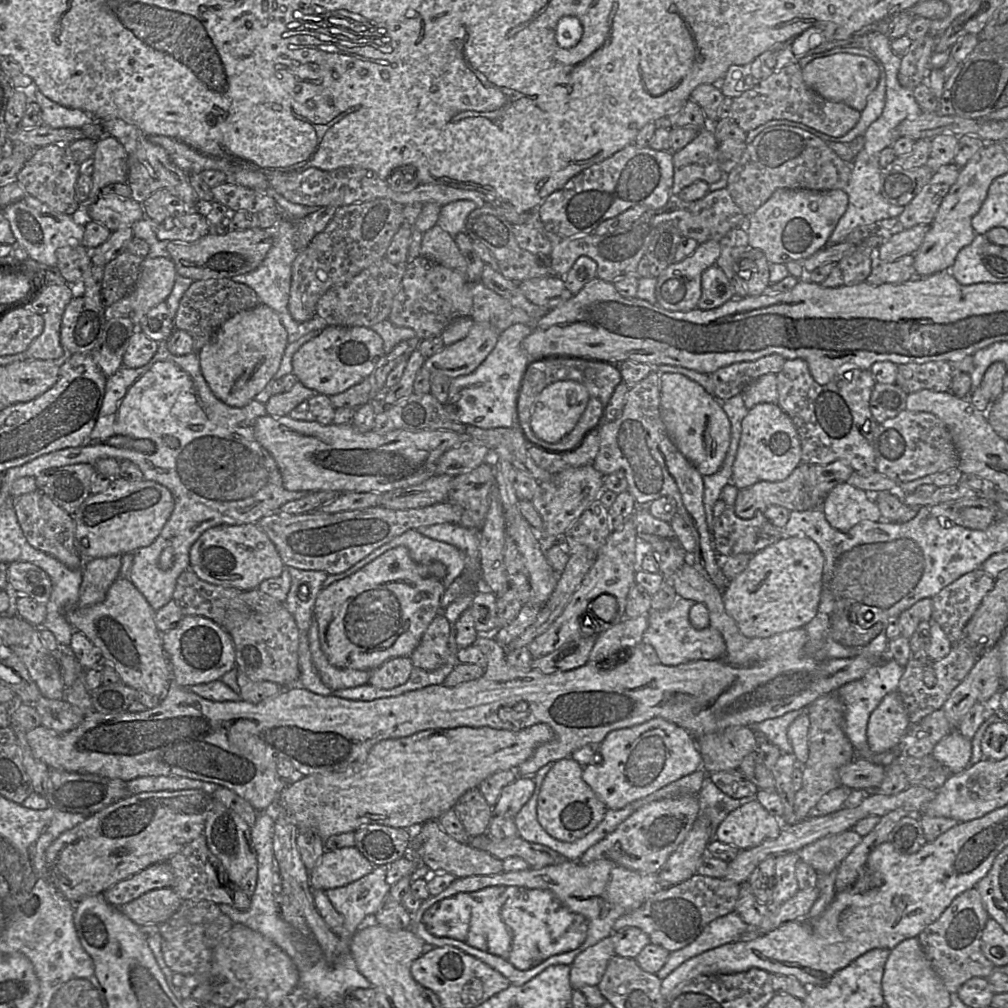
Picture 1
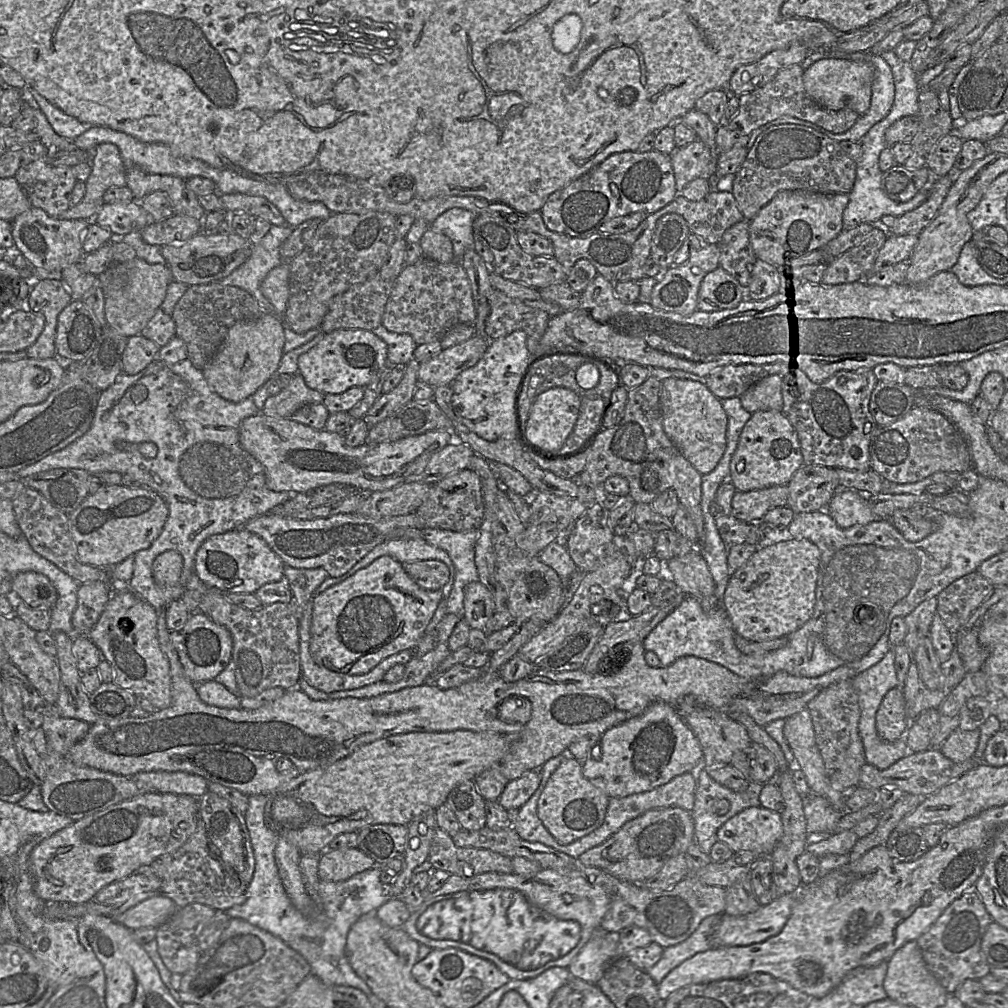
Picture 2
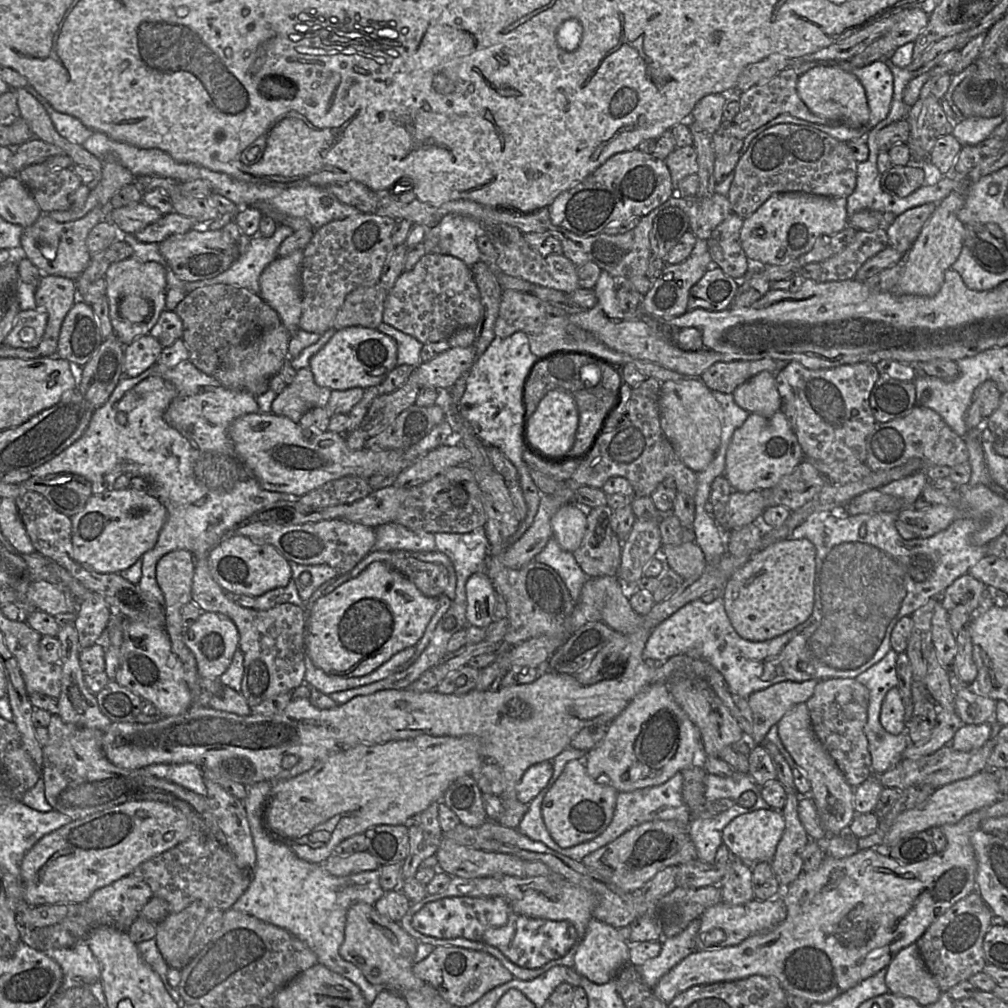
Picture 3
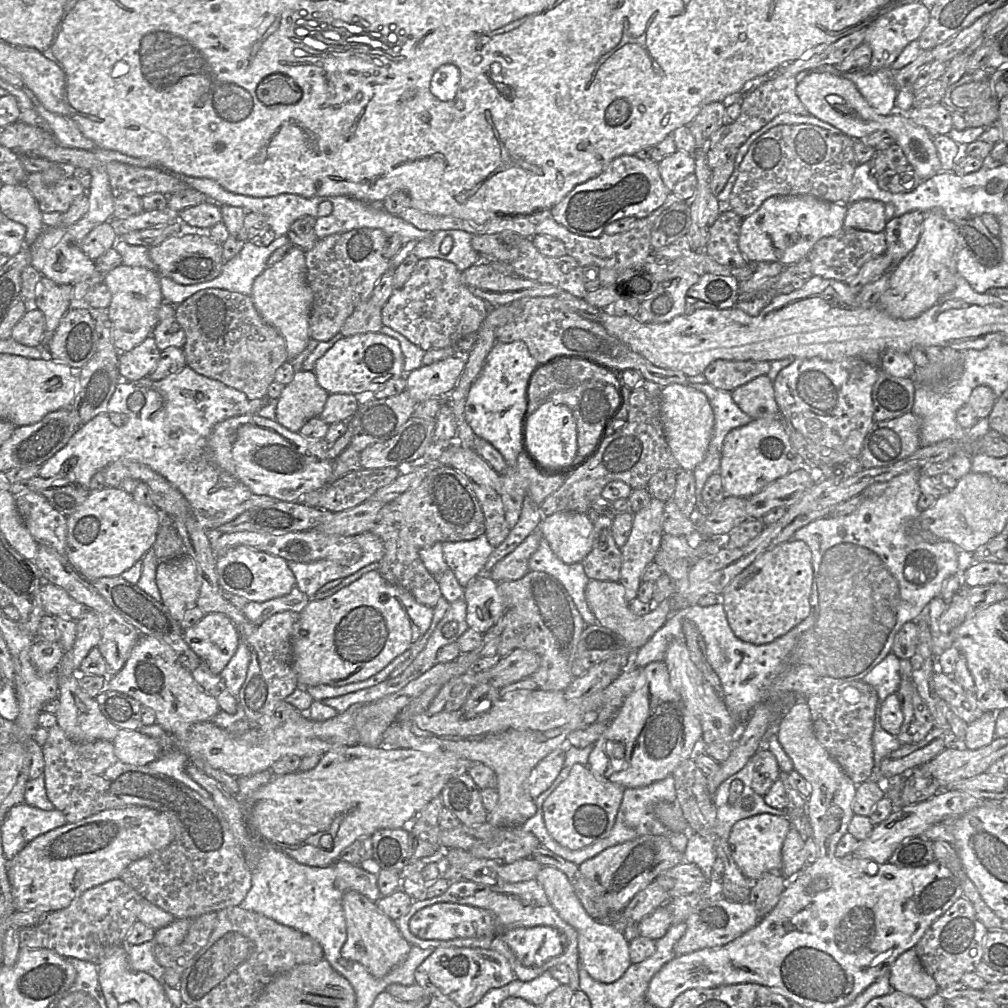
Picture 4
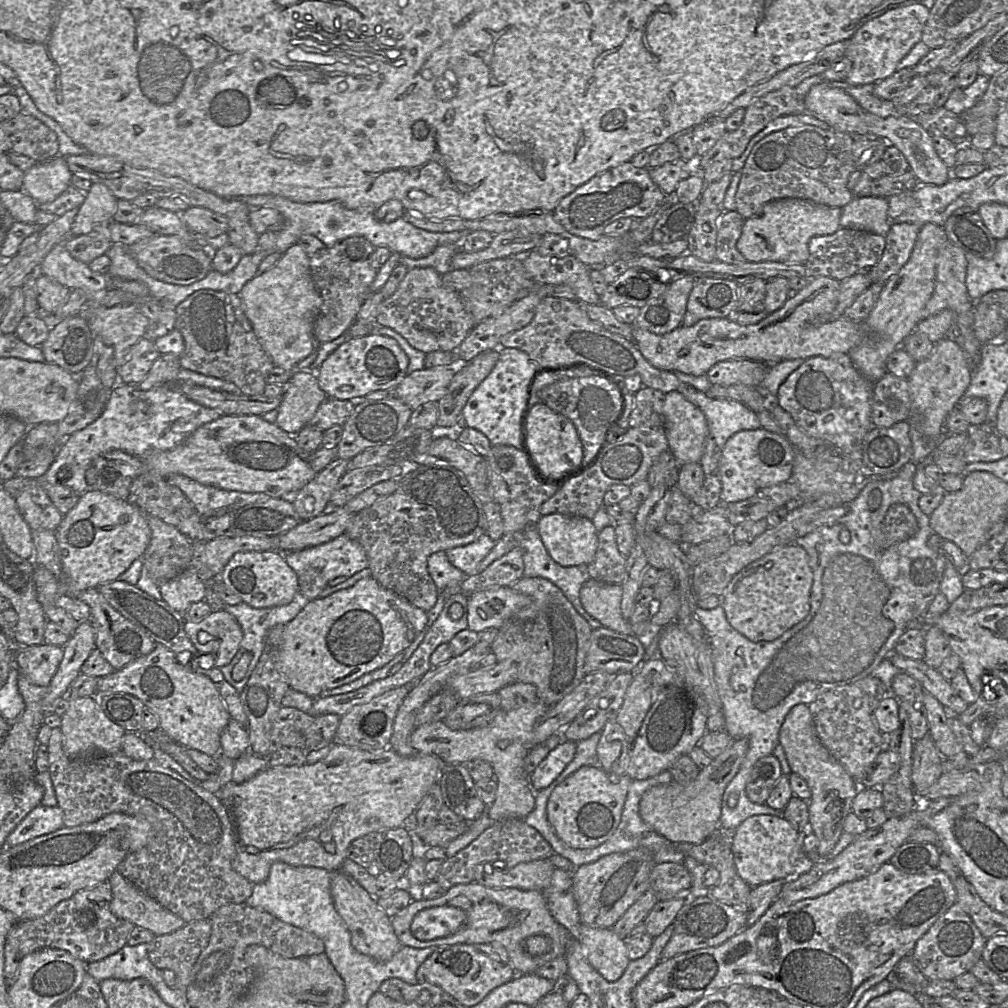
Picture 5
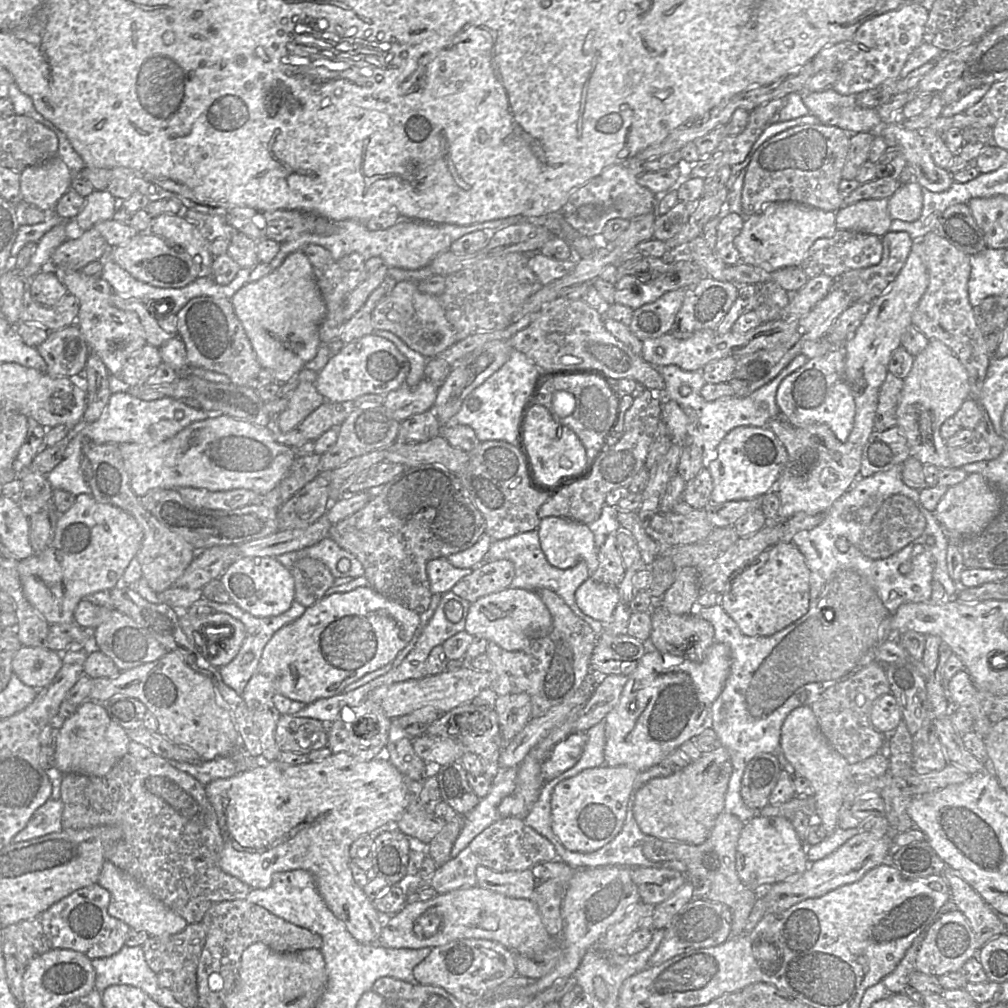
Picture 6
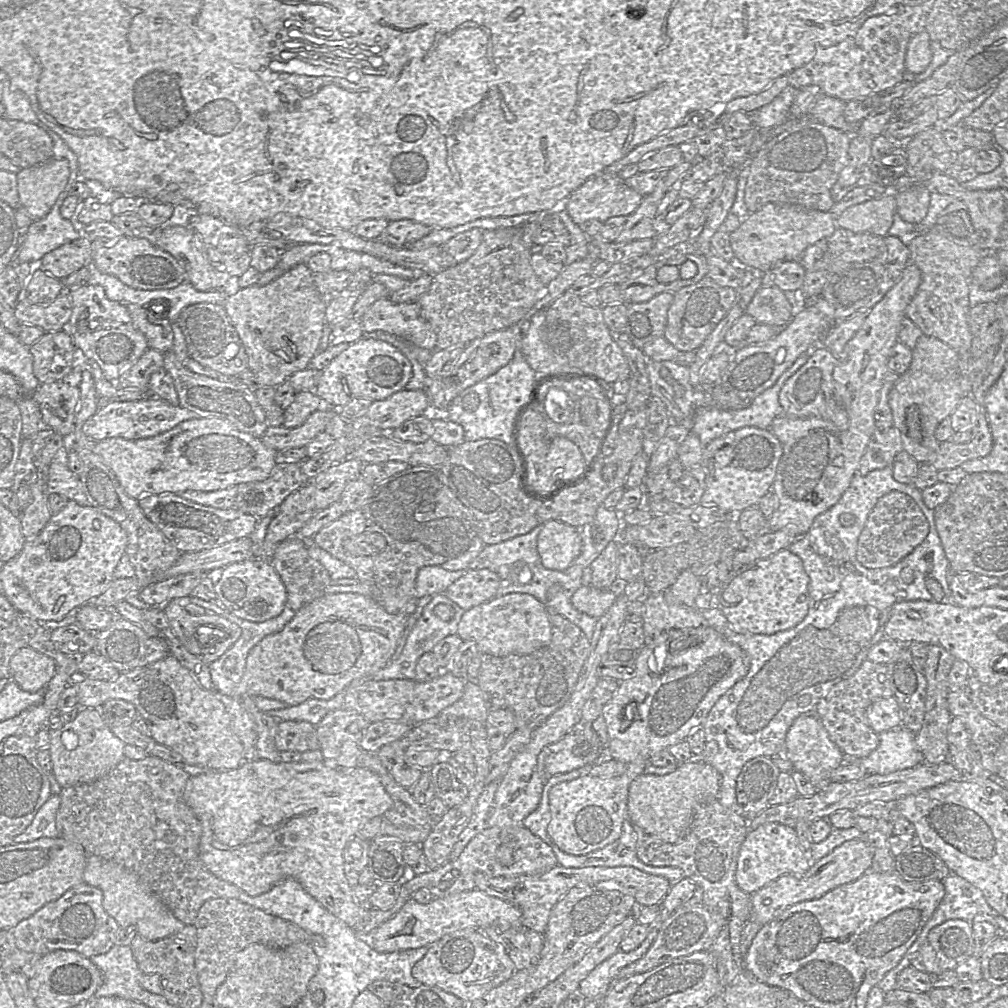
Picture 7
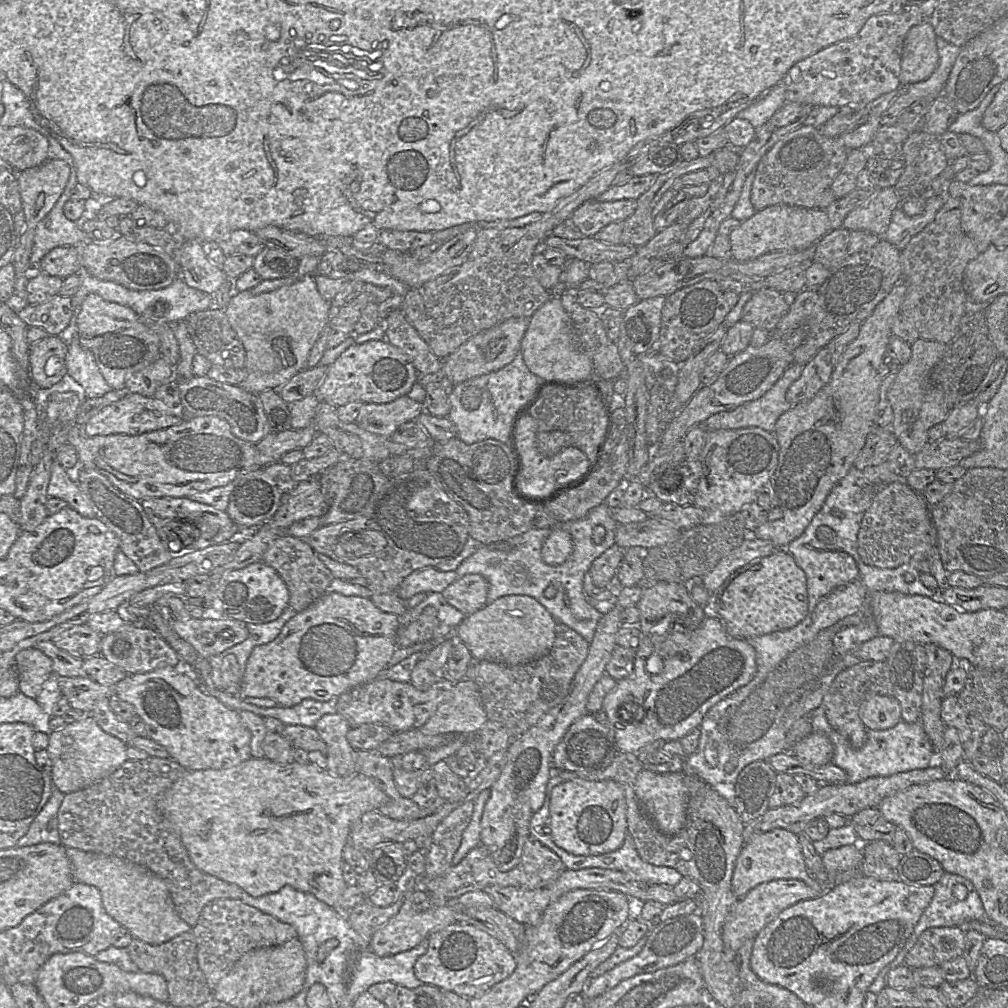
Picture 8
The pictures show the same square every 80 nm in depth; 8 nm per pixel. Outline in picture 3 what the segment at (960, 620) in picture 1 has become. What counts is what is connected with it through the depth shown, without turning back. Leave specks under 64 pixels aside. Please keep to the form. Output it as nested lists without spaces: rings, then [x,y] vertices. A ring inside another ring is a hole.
[[[966,573],[949,585],[940,595],[940,603],[946,611],[952,610],[972,597],[982,597],[989,588],[981,581]]]

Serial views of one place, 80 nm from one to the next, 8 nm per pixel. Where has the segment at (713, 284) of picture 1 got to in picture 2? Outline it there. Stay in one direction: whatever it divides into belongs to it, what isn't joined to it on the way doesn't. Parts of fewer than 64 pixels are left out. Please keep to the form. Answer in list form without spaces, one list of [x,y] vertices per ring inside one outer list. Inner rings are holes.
[[[718,266],[703,278],[698,291],[697,308],[701,311],[735,308],[743,297],[744,287]]]

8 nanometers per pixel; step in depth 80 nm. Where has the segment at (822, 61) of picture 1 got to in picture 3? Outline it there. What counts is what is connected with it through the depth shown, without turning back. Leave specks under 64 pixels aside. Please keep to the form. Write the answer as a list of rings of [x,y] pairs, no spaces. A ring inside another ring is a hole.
[[[815,66],[799,76],[797,93],[809,110],[820,117],[852,128],[861,128],[868,123],[870,110],[866,93],[851,72],[833,66]]]

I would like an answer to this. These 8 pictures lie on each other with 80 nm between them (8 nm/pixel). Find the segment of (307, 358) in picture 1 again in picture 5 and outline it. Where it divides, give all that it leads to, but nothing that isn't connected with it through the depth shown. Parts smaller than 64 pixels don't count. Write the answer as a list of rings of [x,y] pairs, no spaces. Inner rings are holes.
[[[371,333],[361,337],[351,337],[341,344],[323,361],[319,370],[315,372],[315,377],[327,396],[340,400],[352,400],[355,404],[356,400],[353,398],[365,397],[376,390],[396,388],[407,375],[408,364],[408,356],[394,338]]]

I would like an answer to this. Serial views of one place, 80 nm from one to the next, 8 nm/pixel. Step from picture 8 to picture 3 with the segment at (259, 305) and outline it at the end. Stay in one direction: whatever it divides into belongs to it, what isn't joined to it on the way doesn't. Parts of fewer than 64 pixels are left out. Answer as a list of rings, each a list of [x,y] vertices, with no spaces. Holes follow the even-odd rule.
[[[298,250],[286,257],[276,258],[259,279],[259,296],[278,313],[290,335],[300,330],[303,254],[304,250]]]

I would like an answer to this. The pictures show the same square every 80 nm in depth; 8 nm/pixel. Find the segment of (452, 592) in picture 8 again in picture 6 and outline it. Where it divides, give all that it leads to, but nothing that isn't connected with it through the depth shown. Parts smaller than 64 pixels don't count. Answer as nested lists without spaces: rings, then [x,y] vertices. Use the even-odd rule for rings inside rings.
[[[498,560],[477,567],[456,583],[451,592],[472,604],[481,597],[509,588],[514,577],[513,563]]]

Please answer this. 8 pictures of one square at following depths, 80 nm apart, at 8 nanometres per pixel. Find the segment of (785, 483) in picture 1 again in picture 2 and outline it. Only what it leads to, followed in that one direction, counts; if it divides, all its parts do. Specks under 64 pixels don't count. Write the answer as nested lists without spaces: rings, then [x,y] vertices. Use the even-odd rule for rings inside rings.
[[[787,485],[772,486],[748,492],[736,491],[732,498],[732,512],[738,520],[751,523],[762,522],[765,514],[776,507],[787,506]]]

